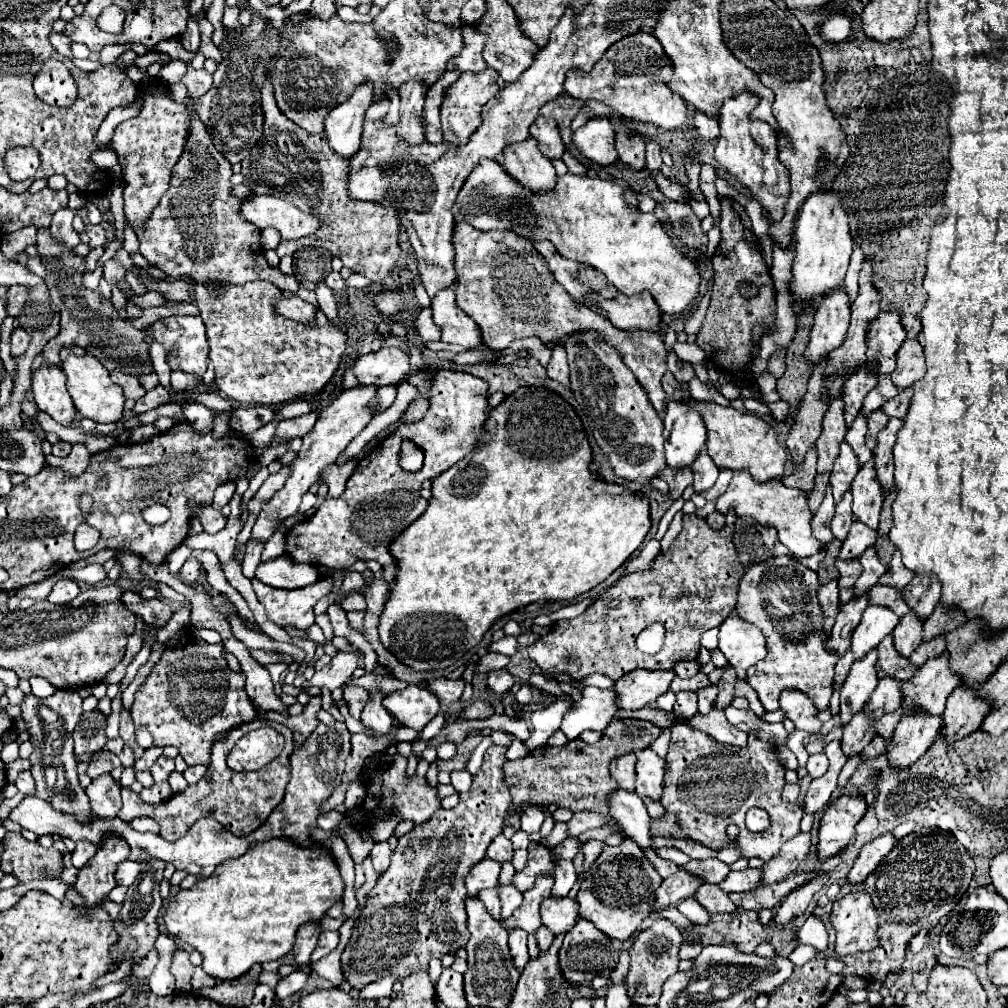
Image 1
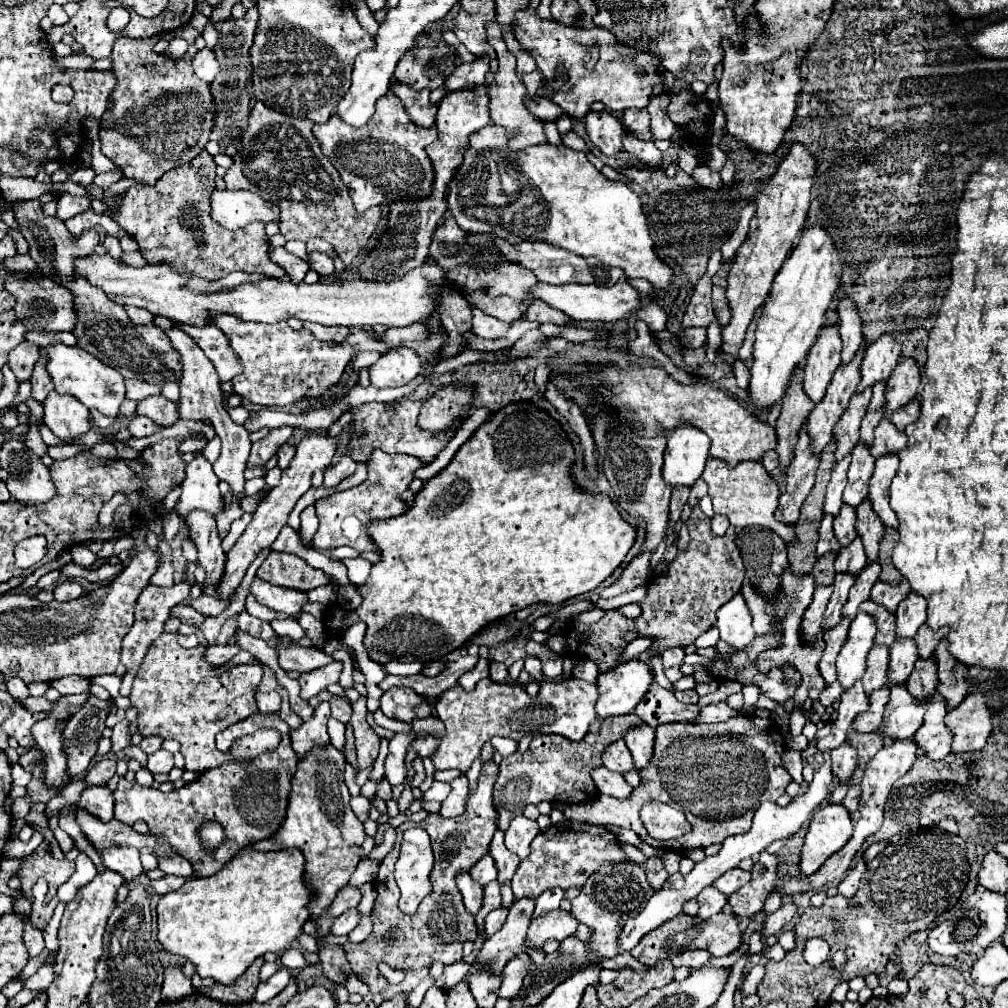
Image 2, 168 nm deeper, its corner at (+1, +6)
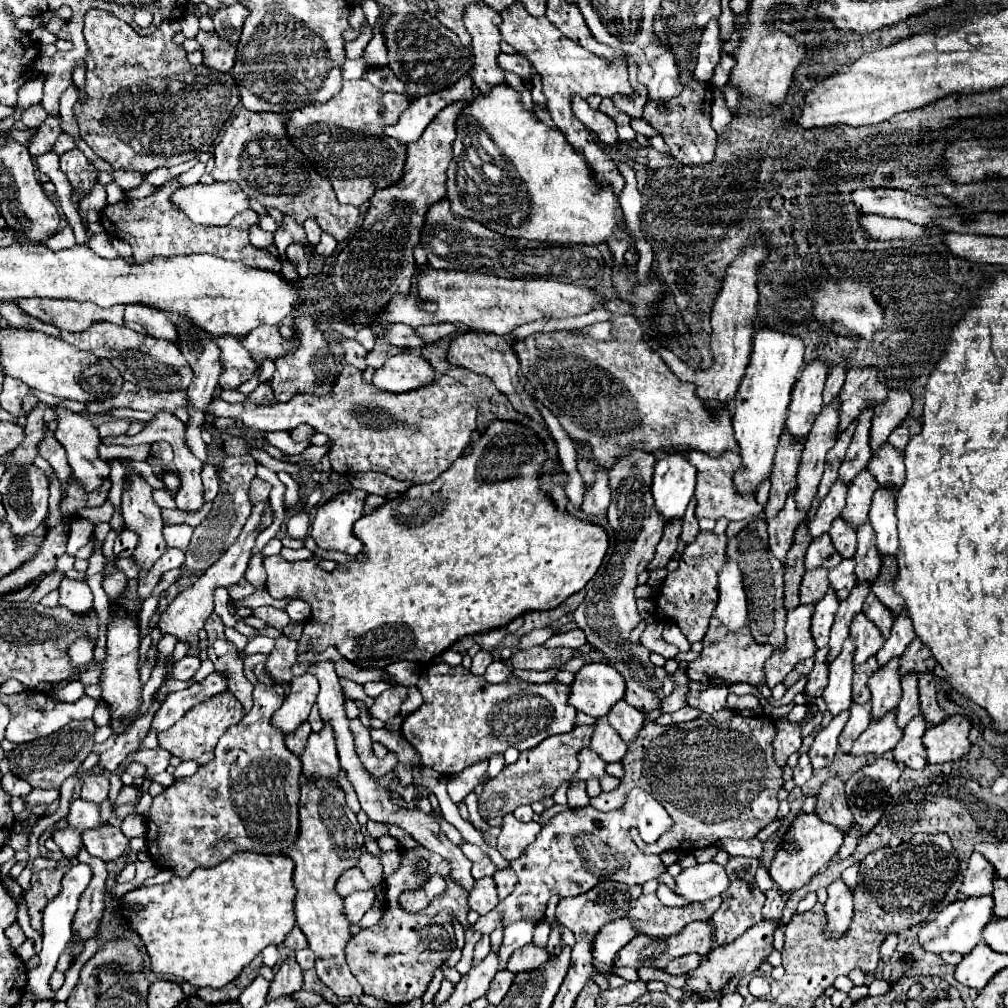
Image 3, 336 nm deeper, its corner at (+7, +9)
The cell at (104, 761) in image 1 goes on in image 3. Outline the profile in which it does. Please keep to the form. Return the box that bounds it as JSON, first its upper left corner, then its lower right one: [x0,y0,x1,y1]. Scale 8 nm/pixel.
[81,771,109,803]

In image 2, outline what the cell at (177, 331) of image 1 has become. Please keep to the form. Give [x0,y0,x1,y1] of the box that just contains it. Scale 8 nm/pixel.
[177,324,243,382]

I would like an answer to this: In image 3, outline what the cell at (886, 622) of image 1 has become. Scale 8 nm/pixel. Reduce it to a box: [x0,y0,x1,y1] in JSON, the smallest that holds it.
[823,637,853,715]

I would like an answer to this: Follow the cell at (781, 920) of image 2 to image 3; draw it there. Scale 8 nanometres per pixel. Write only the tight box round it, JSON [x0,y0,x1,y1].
[683,919,777,999]

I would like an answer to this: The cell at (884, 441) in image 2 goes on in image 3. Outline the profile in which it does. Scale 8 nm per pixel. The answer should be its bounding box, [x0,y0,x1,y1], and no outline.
[867,443,905,487]

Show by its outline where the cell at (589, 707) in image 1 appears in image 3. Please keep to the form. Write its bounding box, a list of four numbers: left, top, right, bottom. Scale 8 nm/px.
[401,663,577,775]

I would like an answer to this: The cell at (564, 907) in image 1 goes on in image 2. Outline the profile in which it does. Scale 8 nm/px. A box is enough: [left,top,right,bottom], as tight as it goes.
[527,910,579,948]

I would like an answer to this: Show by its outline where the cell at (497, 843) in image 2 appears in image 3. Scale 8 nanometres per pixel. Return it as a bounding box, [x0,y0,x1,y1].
[493,867,517,899]

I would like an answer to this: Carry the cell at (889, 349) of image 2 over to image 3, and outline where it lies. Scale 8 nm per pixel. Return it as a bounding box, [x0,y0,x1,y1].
[839,367,889,431]

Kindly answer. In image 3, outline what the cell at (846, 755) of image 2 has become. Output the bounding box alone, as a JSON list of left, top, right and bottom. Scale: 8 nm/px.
[815,777,853,831]

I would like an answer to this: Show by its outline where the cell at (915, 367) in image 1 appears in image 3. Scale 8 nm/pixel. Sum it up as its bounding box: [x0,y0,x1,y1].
[871,389,913,451]

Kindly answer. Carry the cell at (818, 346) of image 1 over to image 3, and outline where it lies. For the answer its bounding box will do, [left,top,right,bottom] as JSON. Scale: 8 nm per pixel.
[787,357,829,439]

